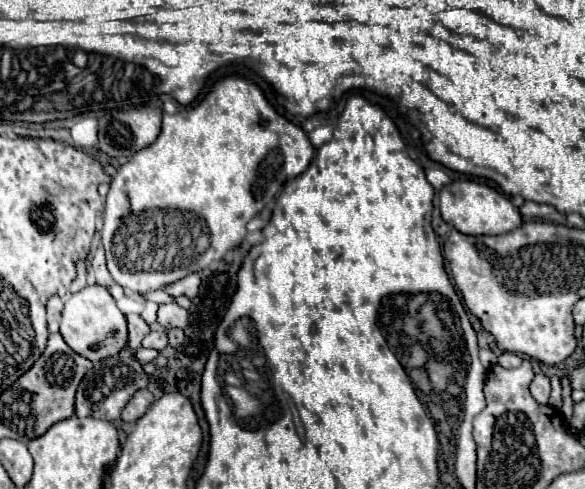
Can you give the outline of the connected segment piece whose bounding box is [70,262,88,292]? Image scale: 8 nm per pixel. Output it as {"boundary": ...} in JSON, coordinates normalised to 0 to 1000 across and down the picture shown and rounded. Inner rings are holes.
{"boundary":[[[147,536],[133,540],[133,564],[120,585],[120,597],[137,597],[144,585],[150,581],[150,564],[147,564]]]}

